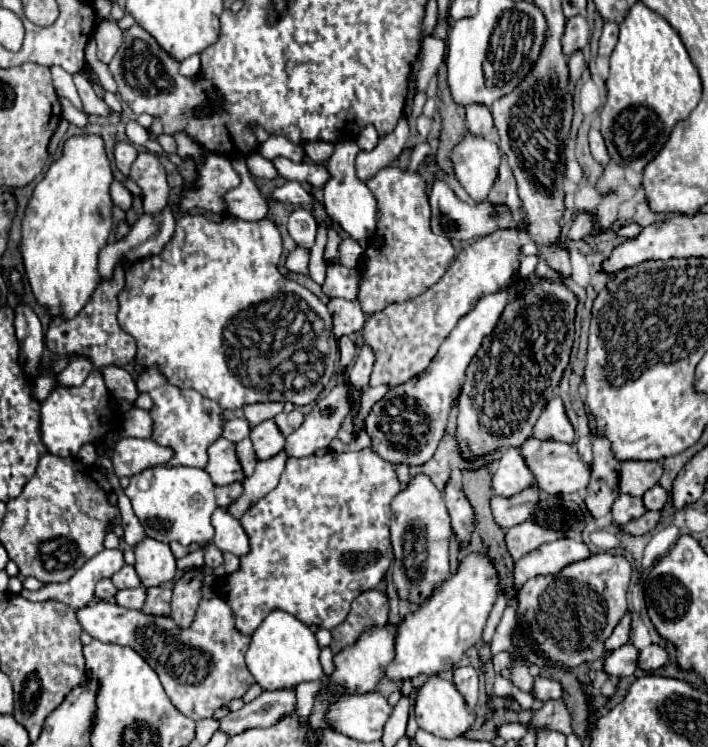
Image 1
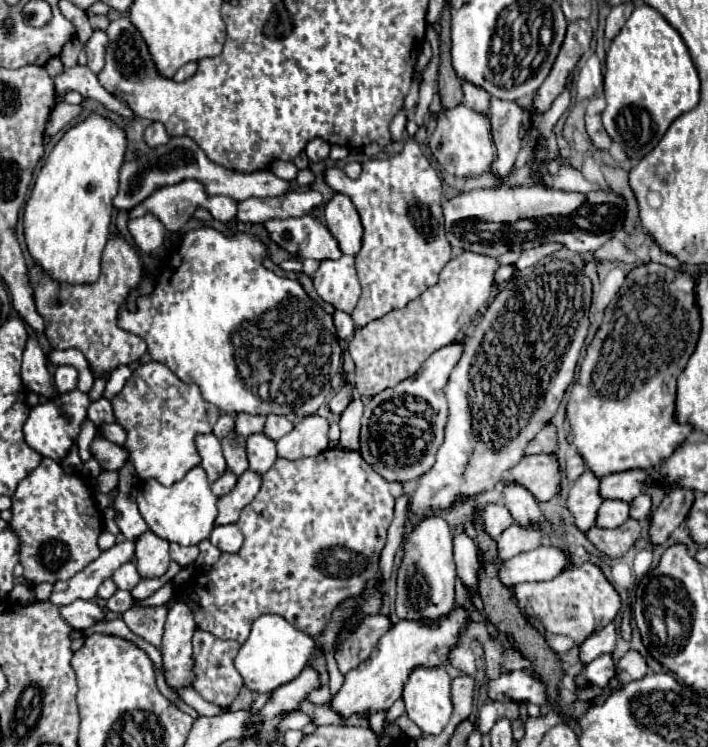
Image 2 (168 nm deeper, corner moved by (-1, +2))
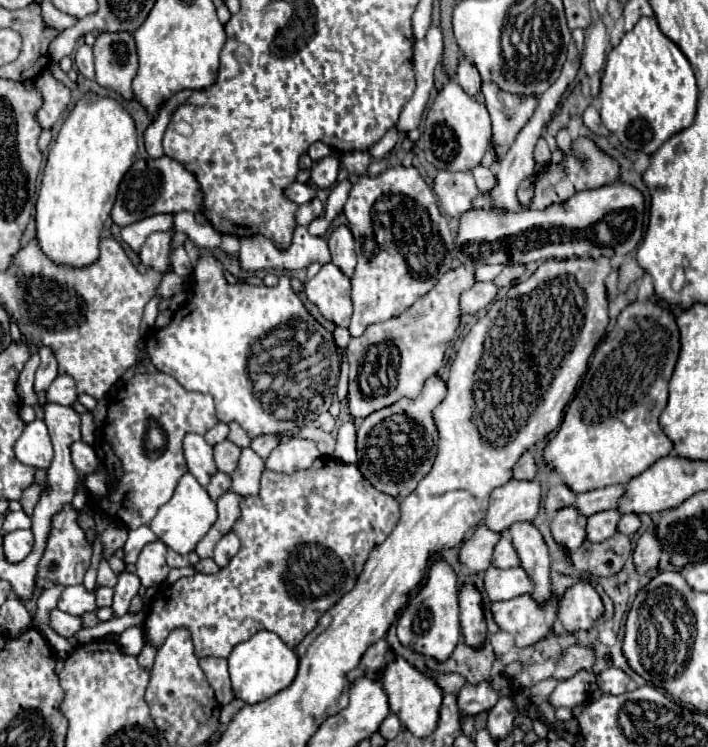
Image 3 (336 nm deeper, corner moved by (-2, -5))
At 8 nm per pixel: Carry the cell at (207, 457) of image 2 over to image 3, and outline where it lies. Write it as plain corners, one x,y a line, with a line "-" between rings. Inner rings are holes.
188,433
184,437
184,459
186,459
188,471
198,479
202,487
206,487
210,477
218,471
214,465
212,447
198,433

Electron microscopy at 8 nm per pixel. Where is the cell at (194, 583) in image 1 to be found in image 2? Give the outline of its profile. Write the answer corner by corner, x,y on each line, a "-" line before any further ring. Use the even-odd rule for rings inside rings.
173,600
169,604
169,614
165,622
165,634
161,644
163,666
167,684
175,690
187,686
193,680
193,658
191,658
191,638
195,632
195,614
183,600

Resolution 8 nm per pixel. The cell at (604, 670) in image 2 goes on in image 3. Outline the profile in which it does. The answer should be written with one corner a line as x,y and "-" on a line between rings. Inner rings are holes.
578,671
574,677
564,679
556,685
552,695
548,697
548,703
552,707
570,707
574,709
576,705
582,705
588,699
588,693
596,689
596,677
594,673

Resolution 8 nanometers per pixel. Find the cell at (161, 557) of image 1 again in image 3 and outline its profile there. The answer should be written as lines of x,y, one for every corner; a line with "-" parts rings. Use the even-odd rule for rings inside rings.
154,541
146,545
136,561
136,575
140,577
144,587
162,585
168,577
170,567
166,565
166,545
162,541

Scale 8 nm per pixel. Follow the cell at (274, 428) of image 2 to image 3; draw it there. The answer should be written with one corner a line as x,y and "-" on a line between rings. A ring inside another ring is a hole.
262,435
262,437
252,439
250,449
254,449
262,459
266,459
266,457
270,455
270,451
272,451
278,443
280,443
280,441
278,441
274,435

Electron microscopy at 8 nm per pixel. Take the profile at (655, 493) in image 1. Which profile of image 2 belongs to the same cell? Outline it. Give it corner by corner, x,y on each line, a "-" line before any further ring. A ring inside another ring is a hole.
639,494
633,502
631,502
631,518
635,520
643,520
651,514
651,496
649,494

